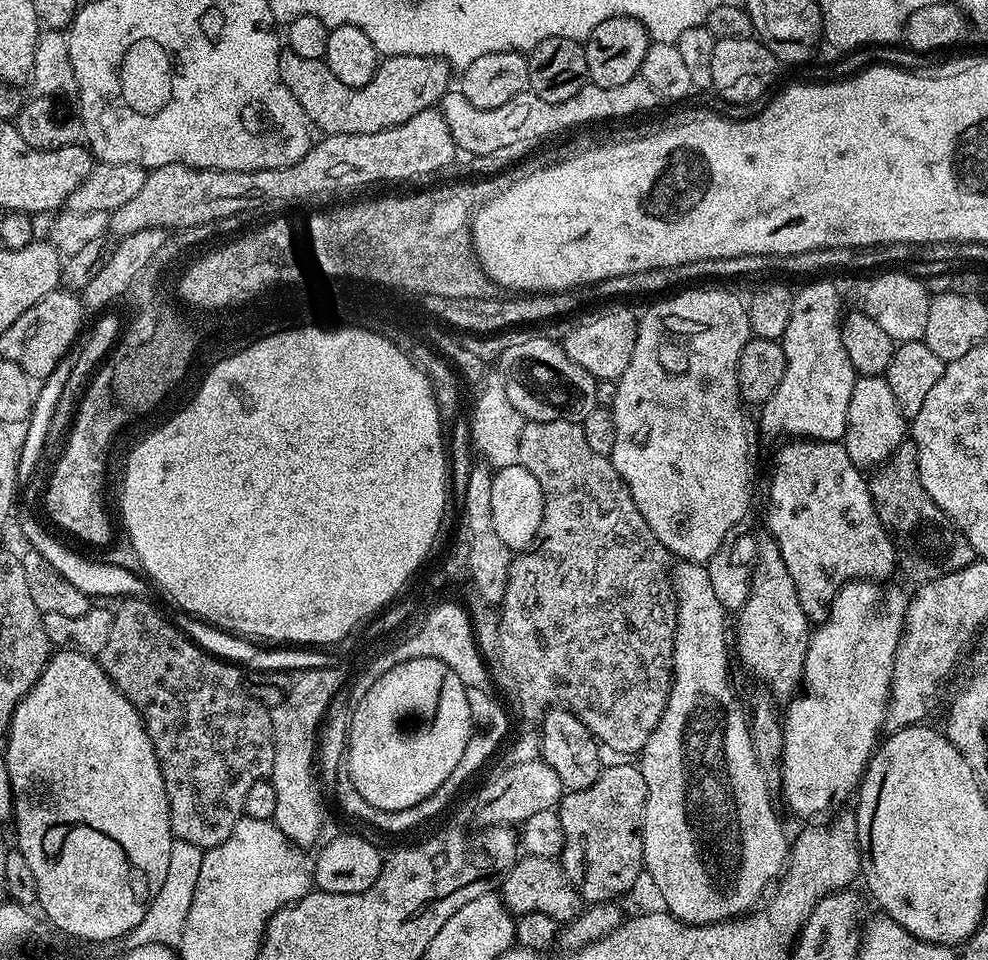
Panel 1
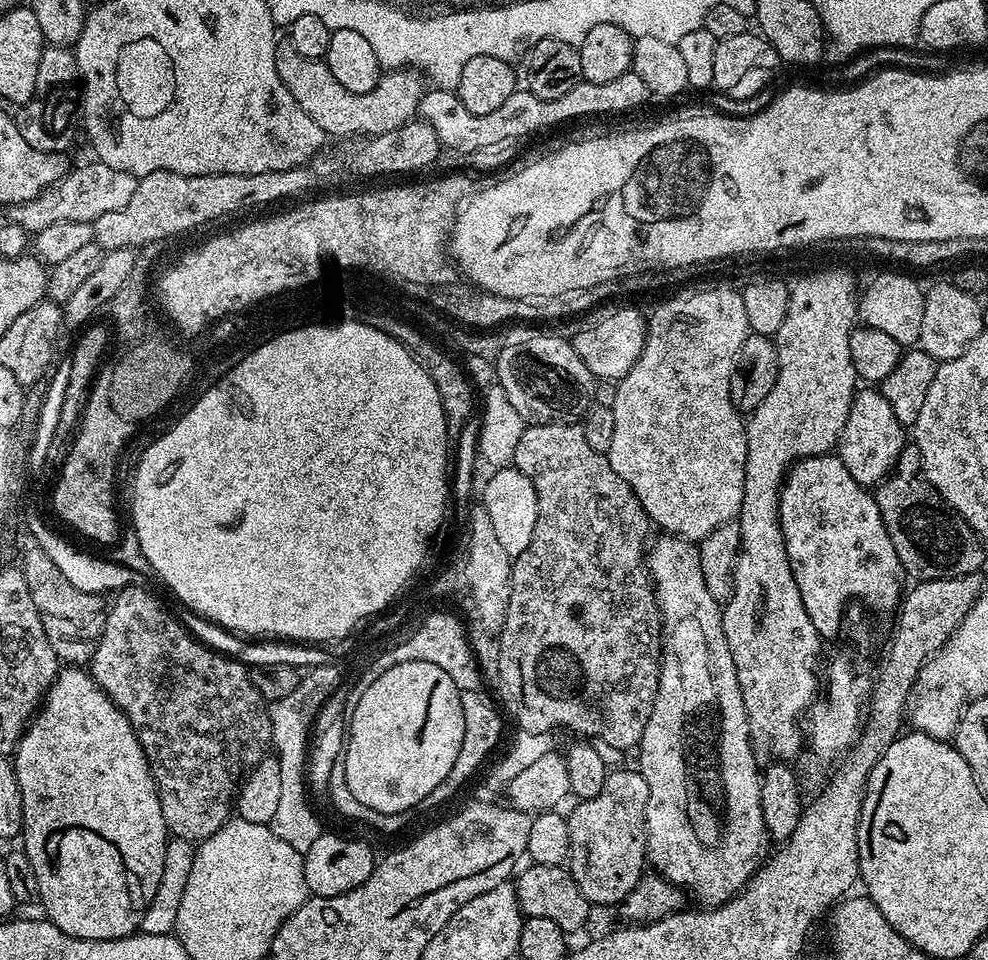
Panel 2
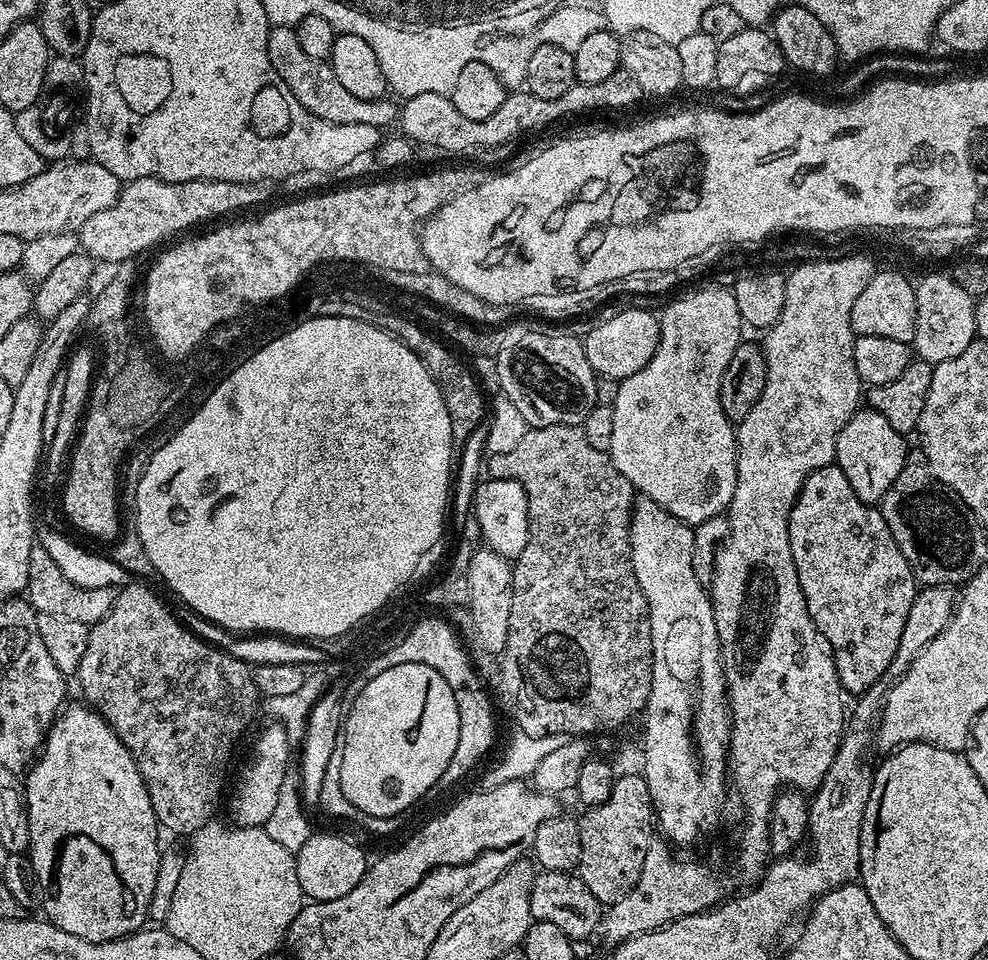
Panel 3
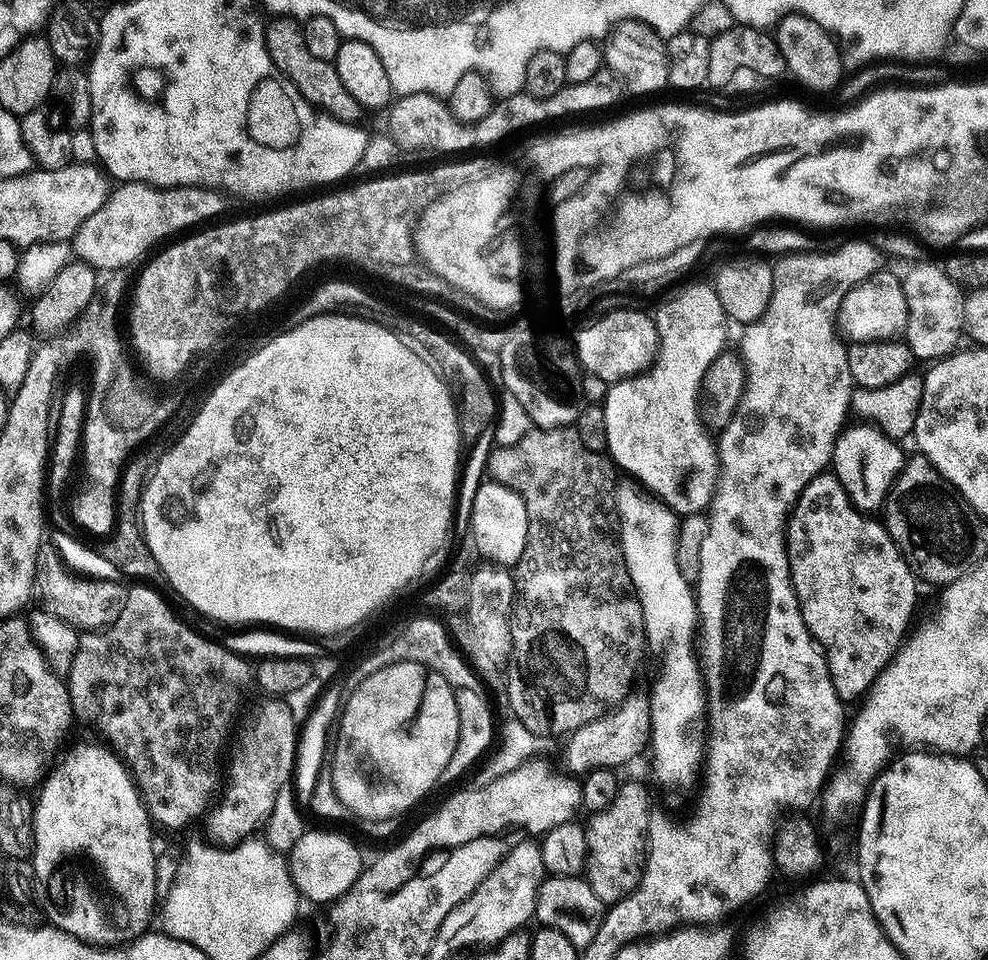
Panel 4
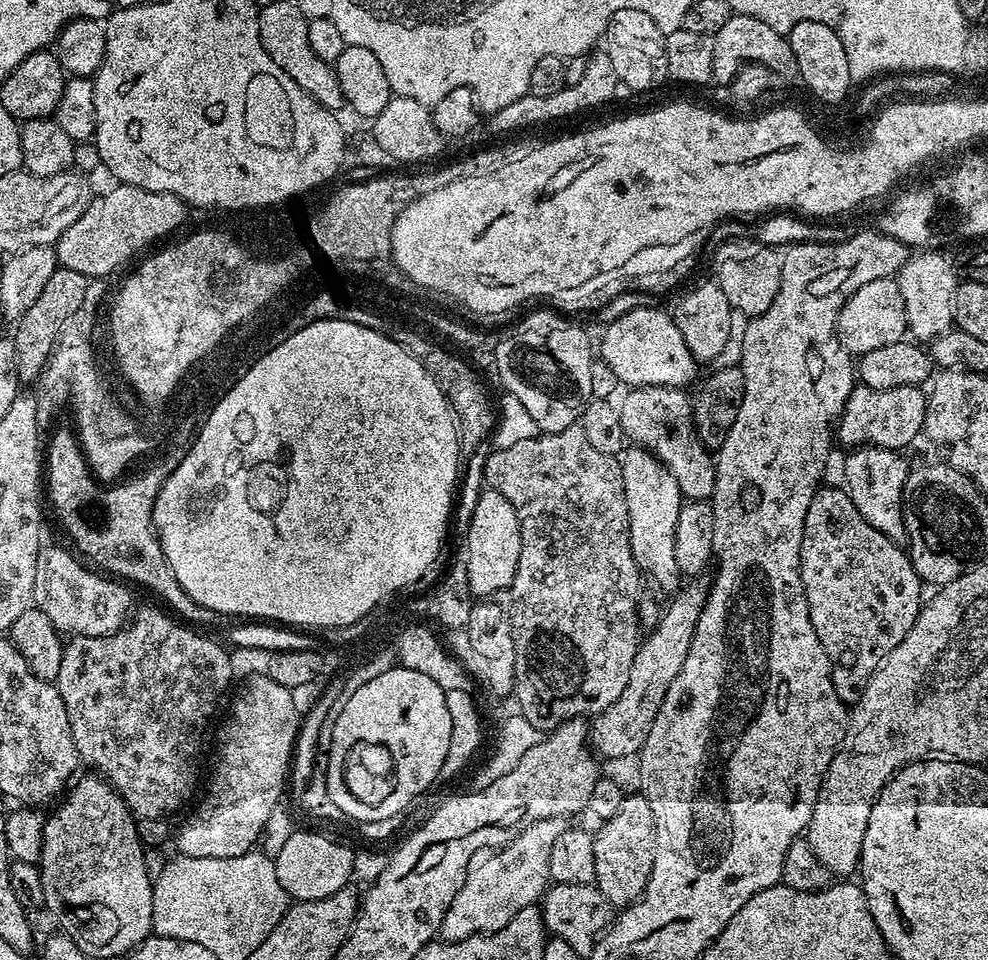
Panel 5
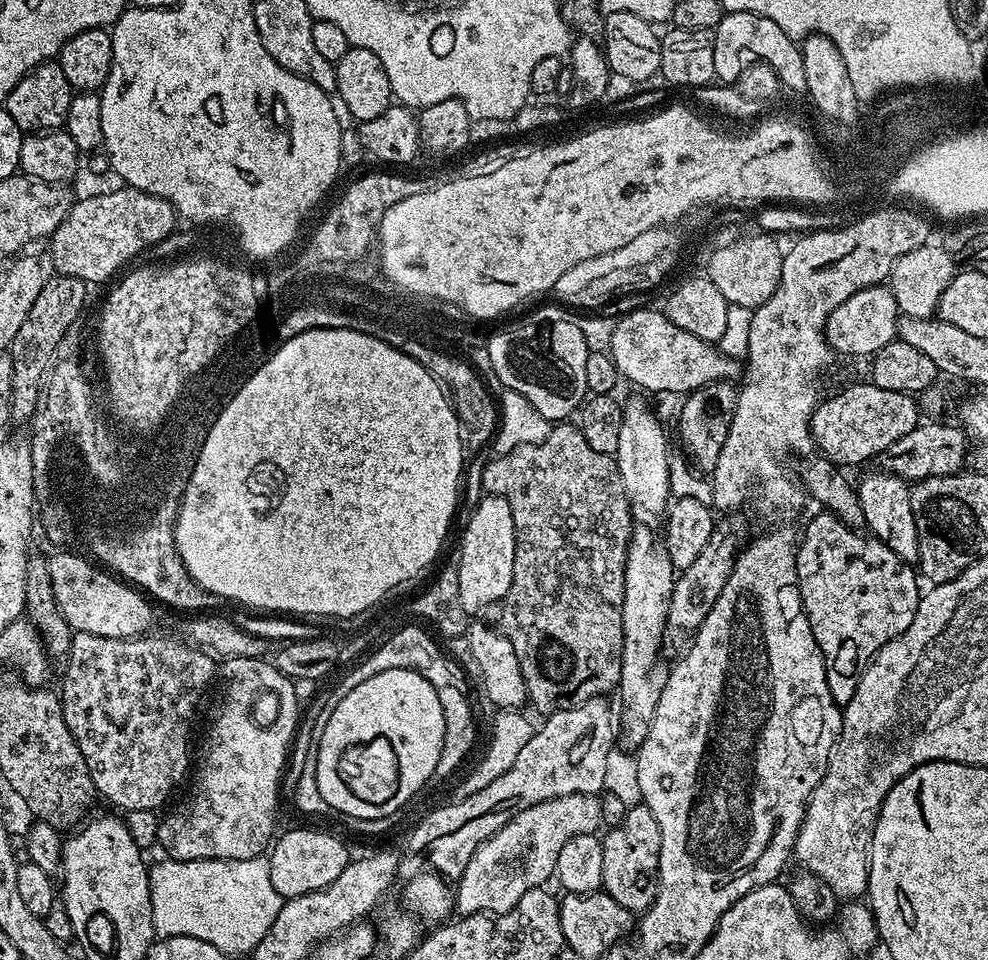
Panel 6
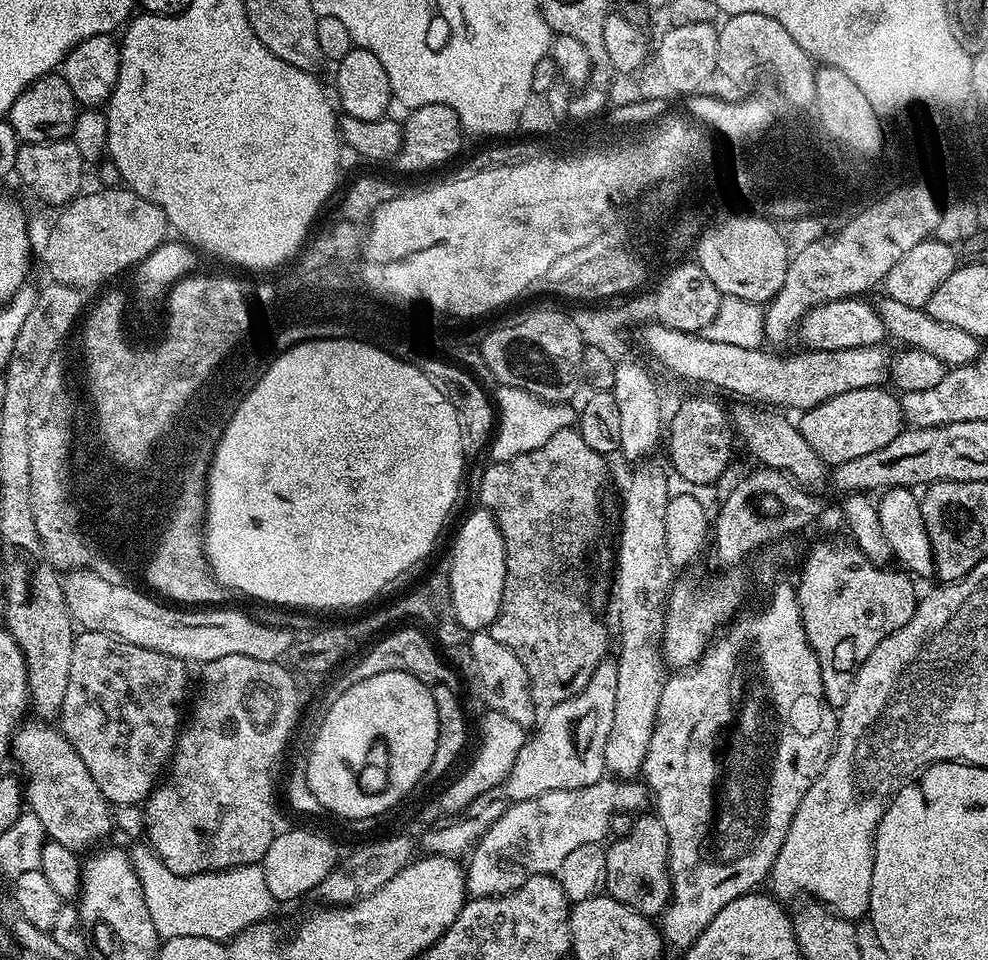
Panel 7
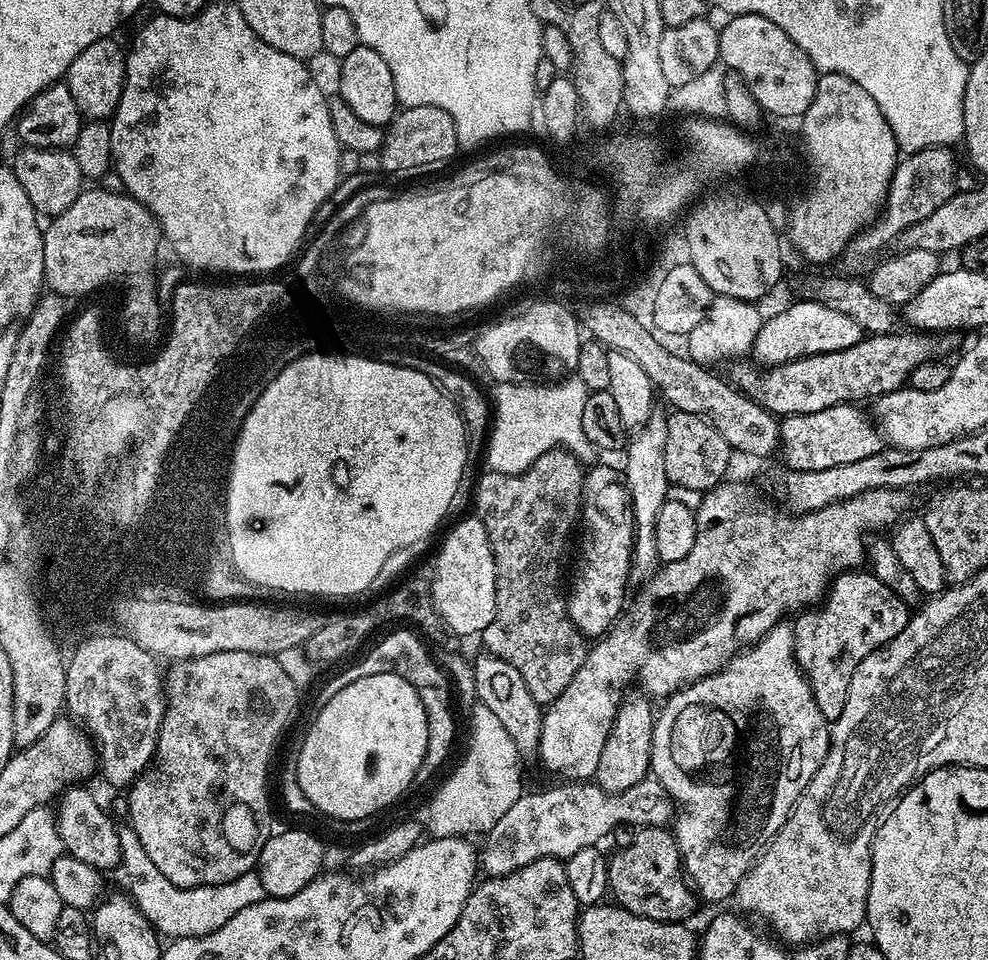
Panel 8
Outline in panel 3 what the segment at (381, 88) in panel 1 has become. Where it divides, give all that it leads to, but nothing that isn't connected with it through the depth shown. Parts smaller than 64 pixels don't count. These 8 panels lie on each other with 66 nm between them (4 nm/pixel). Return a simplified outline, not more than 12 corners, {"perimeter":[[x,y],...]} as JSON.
{"perimeter":[[295,27],[268,34],[270,66],[318,118],[387,129],[388,98],[363,100],[327,60],[298,46]]}

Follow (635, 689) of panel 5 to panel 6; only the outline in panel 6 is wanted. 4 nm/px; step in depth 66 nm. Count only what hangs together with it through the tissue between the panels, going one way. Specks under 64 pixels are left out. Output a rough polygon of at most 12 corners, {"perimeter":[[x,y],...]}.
{"perimeter":[[719,519],[677,575],[667,633],[694,634],[726,586],[750,533]]}

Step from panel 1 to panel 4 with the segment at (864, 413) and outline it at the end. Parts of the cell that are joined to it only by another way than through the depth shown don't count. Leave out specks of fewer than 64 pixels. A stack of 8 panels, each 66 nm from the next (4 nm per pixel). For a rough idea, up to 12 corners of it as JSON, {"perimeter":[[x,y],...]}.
{"perimeter":[[867,422],[836,439],[831,471],[865,514],[885,507],[906,452]]}

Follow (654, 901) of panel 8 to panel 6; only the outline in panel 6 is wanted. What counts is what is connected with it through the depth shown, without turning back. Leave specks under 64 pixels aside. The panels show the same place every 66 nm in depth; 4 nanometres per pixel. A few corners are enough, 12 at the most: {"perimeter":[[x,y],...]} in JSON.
{"perimeter":[[642,802],[602,839],[603,891],[642,914],[662,834]]}

